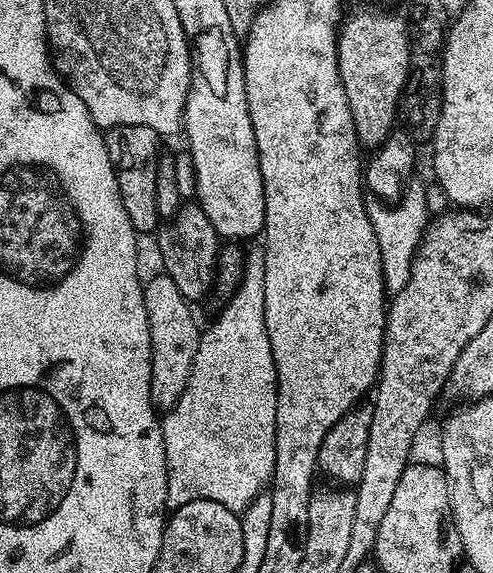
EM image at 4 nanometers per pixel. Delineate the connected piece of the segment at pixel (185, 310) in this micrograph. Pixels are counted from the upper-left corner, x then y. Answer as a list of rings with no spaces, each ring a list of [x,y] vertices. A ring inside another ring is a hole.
[[[162,271],[156,273],[156,277],[146,278],[143,298],[151,328],[151,401],[156,410],[166,411],[181,399],[181,391],[189,383],[193,359],[199,350],[201,325],[195,322],[192,302],[177,291],[177,283]]]

